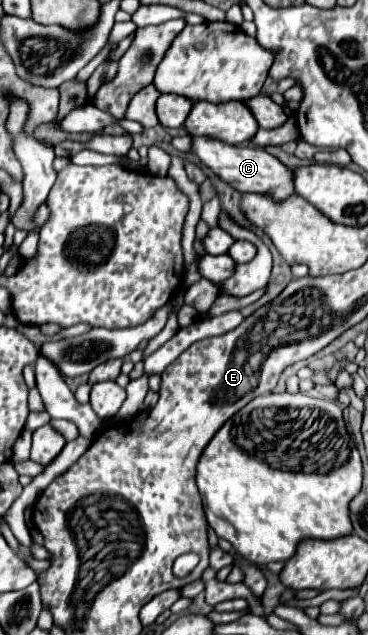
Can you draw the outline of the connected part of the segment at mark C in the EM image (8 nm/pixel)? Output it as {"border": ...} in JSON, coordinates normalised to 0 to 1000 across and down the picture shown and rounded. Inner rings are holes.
{"border":[[[524,217],[524,243],[573,265],[601,283],[628,290],[649,302],[677,306],[731,306],[742,315],[780,315],[791,306],[802,306],[796,296],[796,268],[780,265],[769,255],[758,255],[747,246],[720,239],[715,233],[682,233],[682,230],[628,230],[579,217]]]}

